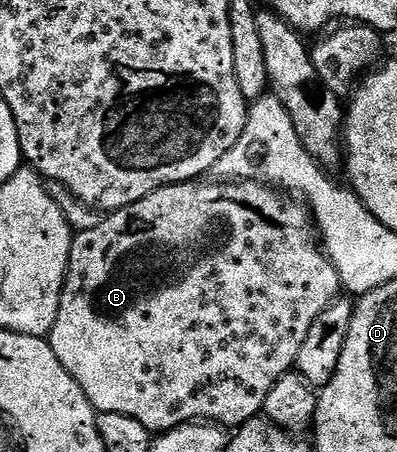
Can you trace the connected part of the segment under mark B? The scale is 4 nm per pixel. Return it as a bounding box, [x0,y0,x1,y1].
[47,180,343,434]

